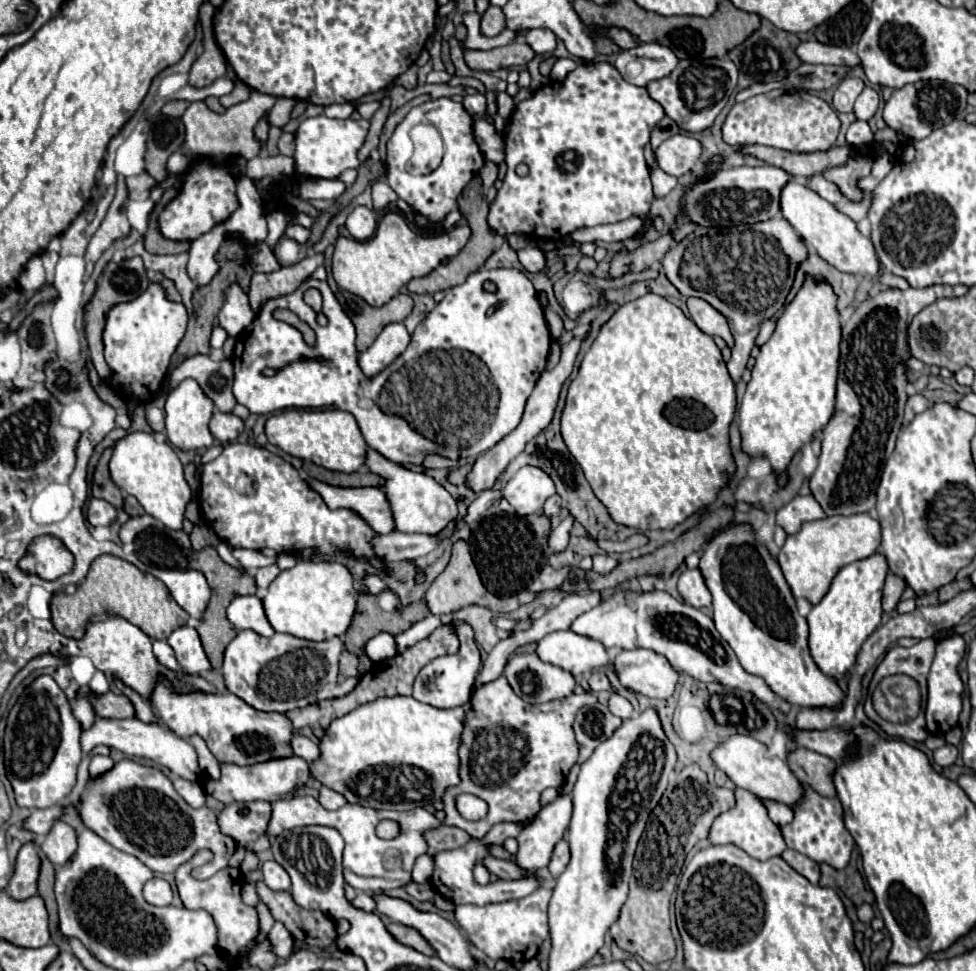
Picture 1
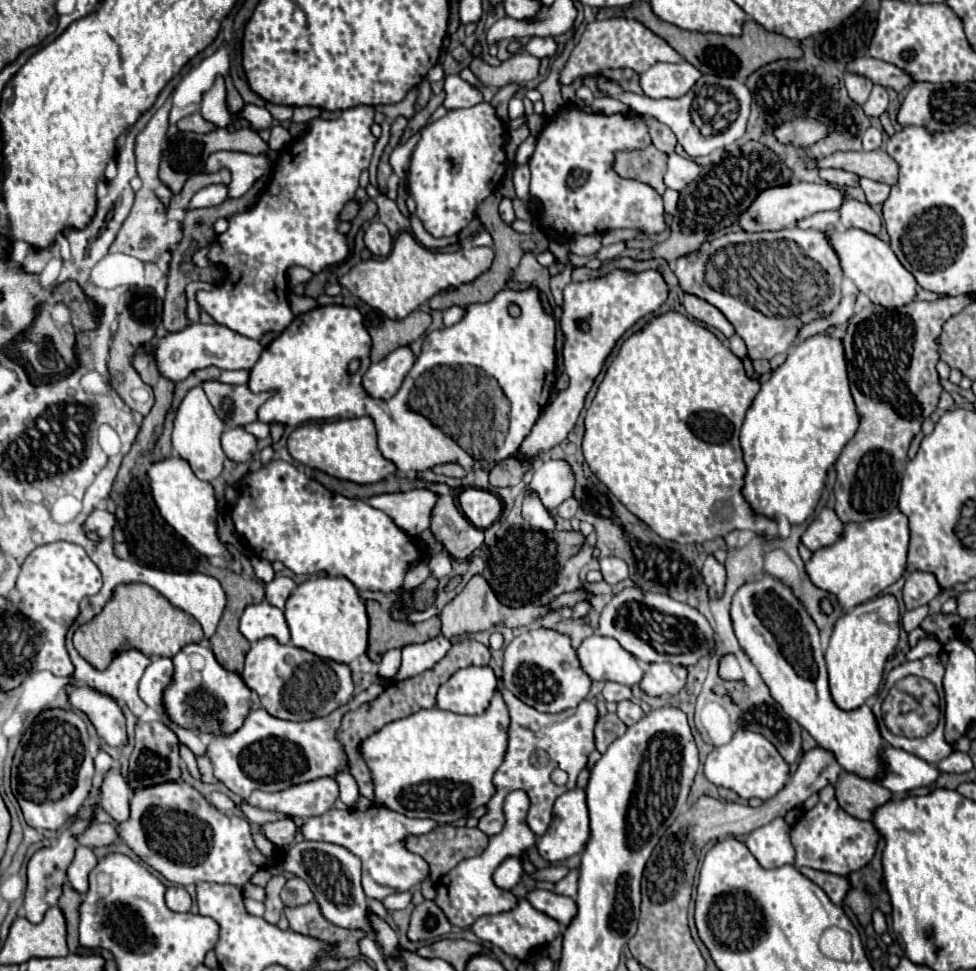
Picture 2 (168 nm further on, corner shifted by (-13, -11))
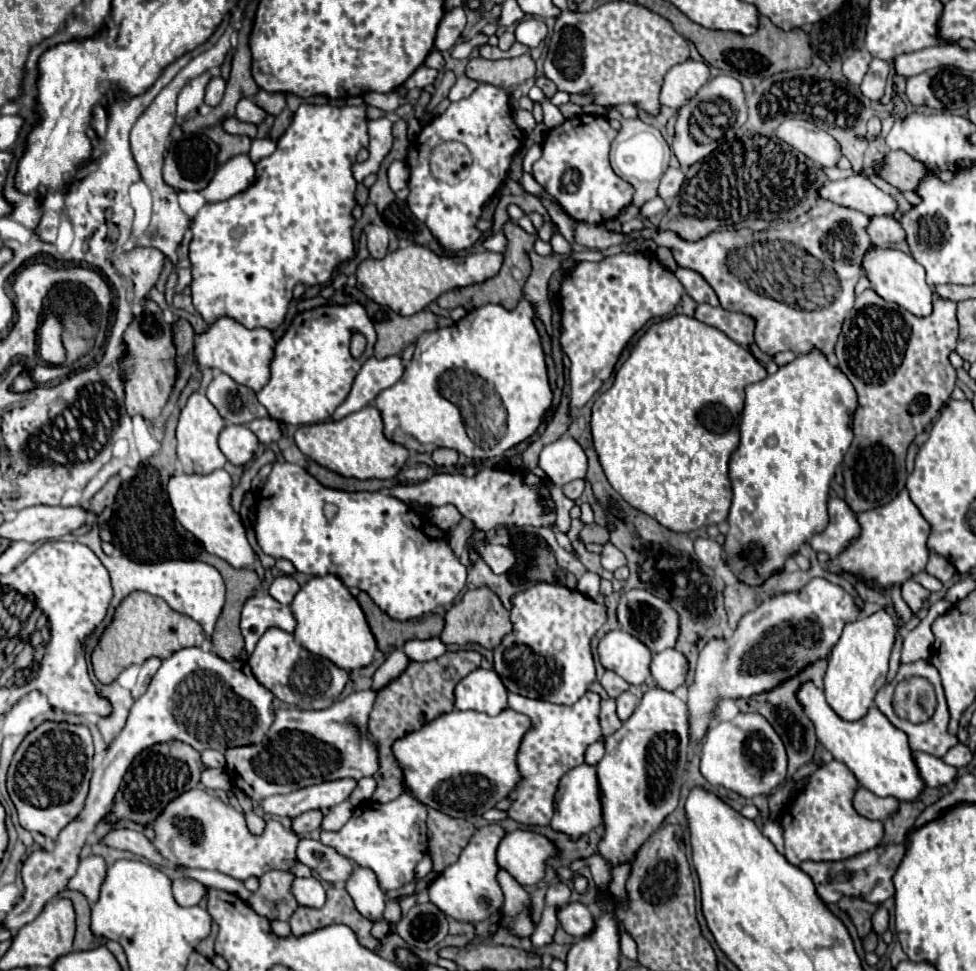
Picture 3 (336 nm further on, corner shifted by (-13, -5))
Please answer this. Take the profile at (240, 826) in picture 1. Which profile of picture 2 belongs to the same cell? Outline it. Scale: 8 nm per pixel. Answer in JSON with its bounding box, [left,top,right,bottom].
[261,817,297,849]

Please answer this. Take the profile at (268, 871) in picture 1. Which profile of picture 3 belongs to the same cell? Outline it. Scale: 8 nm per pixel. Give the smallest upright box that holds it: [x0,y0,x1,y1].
[291,877,325,907]

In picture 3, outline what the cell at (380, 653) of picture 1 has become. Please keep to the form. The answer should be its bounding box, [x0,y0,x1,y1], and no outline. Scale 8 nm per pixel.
[373,649,409,691]

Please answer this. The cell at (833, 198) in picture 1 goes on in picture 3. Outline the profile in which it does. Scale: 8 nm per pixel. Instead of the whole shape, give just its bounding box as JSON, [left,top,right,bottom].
[867,217,905,247]

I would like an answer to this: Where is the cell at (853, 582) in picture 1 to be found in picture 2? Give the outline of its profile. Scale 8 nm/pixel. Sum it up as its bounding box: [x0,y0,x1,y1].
[825,595,899,711]

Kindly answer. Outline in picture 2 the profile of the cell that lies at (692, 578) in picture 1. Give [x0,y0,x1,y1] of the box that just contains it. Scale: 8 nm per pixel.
[701,555,727,599]

